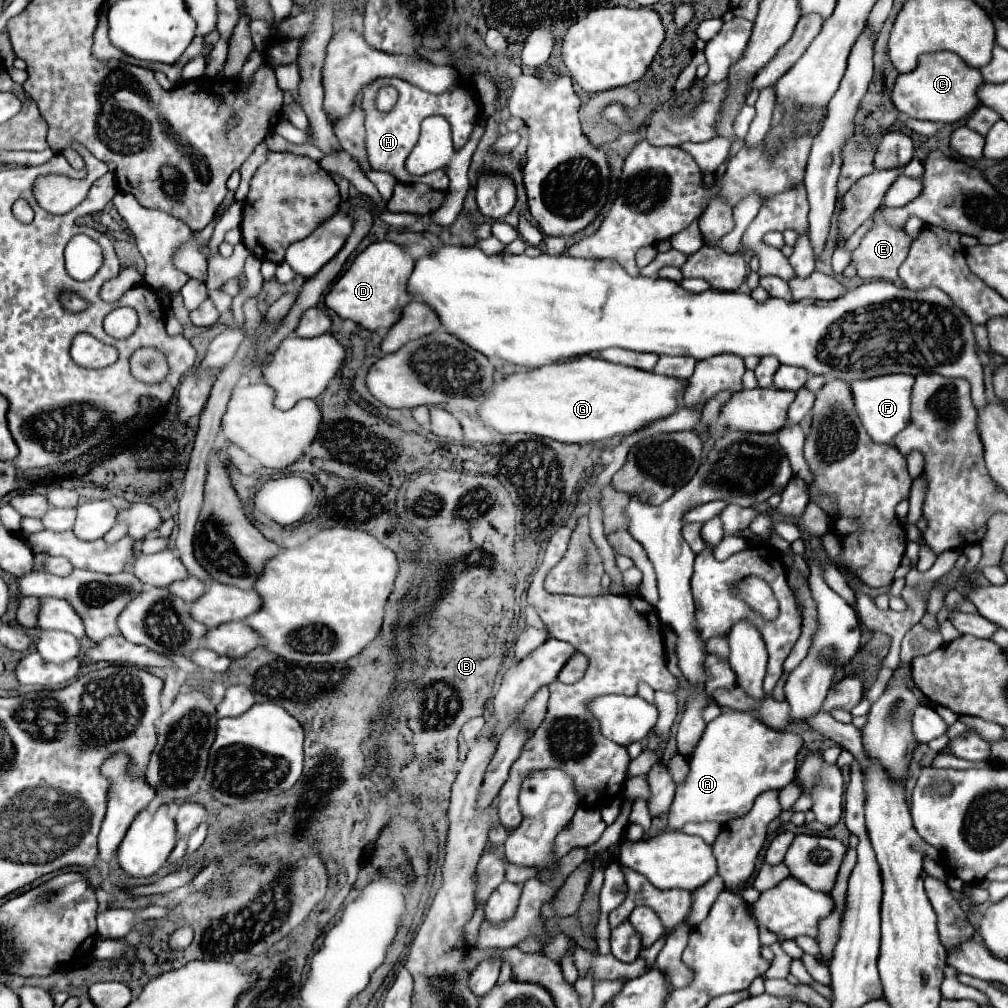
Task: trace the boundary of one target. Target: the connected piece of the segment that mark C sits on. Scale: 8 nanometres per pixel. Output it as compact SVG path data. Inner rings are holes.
M954 52L922 54L916 70L900 74L892 88L894 106L908 118L930 120L940 124L952 124L972 114L980 100L976 96L978 86L984 82L980 70L966 66Z

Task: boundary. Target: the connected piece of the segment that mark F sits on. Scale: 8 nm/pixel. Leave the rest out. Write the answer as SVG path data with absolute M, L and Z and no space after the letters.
M886 374L882 378L864 378L858 382L850 382L856 414L874 442L892 444L895 436L908 424L912 384L914 378L910 378L908 374Z

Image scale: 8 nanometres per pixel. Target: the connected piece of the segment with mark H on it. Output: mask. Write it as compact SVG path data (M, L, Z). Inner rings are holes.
M376 78L374 82L370 82L362 90L362 108L364 108L364 114L366 114L364 126L366 126L366 150L368 150L370 166L374 170L384 170L384 172L392 174L398 182L404 182L404 184L424 182L434 190L446 190L448 188L448 174L446 174L444 168L440 168L436 172L428 172L424 176L412 176L404 166L408 154L412 152L412 148L414 148L414 144L416 144L418 136L420 136L420 122L426 116L434 116L434 114L444 116L452 126L454 148L460 150L468 142L468 138L470 138L470 134L472 134L472 130L474 130L474 126L478 122L478 112L480 112L474 92L464 84L454 86L454 90L448 90L446 94L430 94L430 92L424 92L424 90L416 88L416 86L410 86L408 82L398 80L398 78ZM382 86L394 86L400 92L398 104L390 112L378 112L374 108L376 90L382 88Z

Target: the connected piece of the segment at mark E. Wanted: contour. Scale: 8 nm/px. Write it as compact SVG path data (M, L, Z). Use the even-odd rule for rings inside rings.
M876 212L874 228L862 238L860 246L852 252L852 262L858 268L858 276L886 280L894 286L906 286L898 276L898 268L908 254L910 242L912 240L904 230L890 228Z

